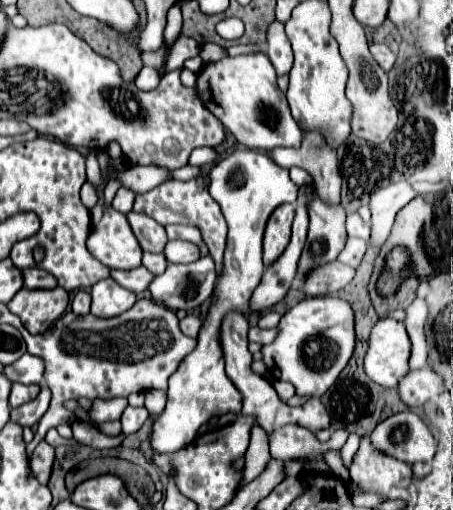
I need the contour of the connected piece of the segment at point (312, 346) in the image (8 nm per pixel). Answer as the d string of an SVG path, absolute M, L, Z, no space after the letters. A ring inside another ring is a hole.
M306 297L288 309L278 325L280 333L274 343L262 347L270 373L274 379L290 381L296 387L296 395L324 395L354 355L356 331L350 303L338 297Z

